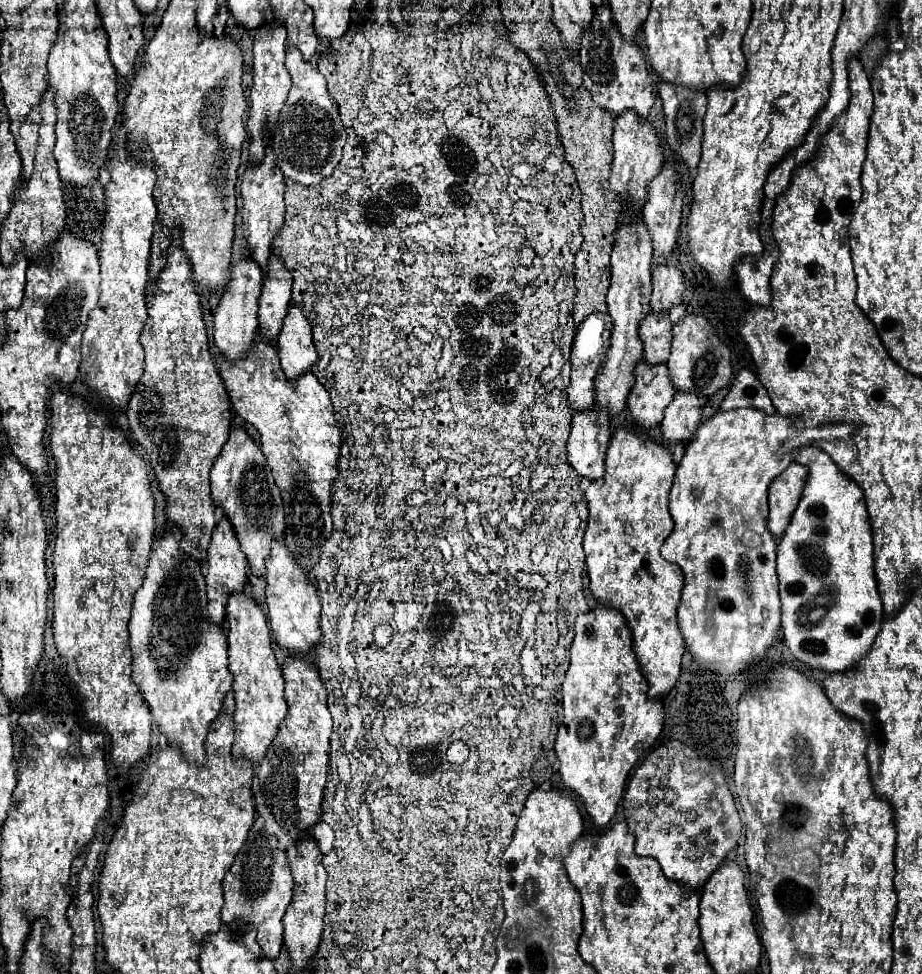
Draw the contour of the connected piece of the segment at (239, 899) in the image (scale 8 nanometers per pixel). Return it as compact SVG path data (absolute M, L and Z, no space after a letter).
M249 830L249 838L243 848L237 852L233 866L223 878L225 904L221 910L223 924L241 918L245 924L253 924L257 928L257 942L263 948L267 958L277 958L283 944L283 914L291 902L293 878L287 862L287 852L279 848L279 840L275 836L265 834L263 830Z

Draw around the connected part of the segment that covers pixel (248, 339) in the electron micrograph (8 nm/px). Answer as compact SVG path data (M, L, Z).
M241 258L231 266L231 280L225 286L225 292L215 310L215 346L229 360L241 358L253 344L257 330L257 300L261 294L263 272L253 258Z

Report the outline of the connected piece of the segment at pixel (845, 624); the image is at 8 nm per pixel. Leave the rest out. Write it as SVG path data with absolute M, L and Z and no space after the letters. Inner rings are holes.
M817 446L801 448L795 454L795 462L809 466L809 478L803 488L801 502L797 504L785 536L777 546L777 576L783 608L781 626L785 632L785 646L799 662L813 670L845 672L871 650L873 638L883 622L883 602L877 592L877 578L873 570L873 544L867 506L863 500L863 490L835 466L829 454ZM817 596L825 596L827 602L817 606Z

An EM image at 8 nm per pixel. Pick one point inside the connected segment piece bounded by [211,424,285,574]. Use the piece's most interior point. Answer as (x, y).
(241, 483)

